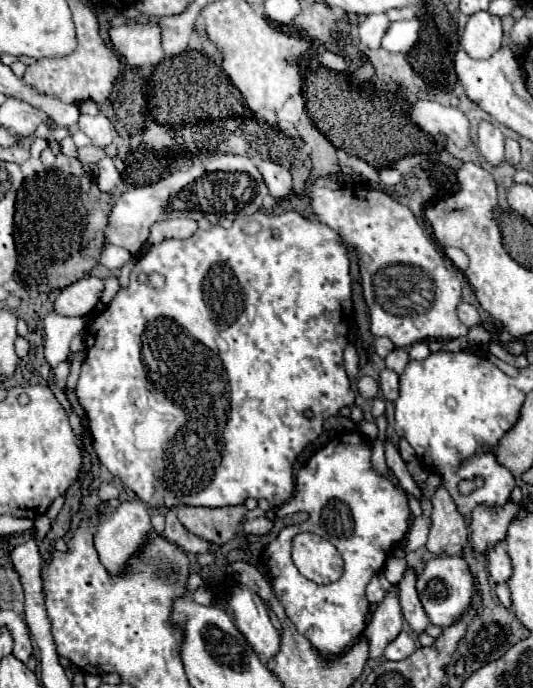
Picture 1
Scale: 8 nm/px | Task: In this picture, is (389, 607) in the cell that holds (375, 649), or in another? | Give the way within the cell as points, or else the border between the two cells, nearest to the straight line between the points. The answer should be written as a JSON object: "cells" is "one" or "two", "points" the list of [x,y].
{"cells":"one","points":[[377,628]]}

